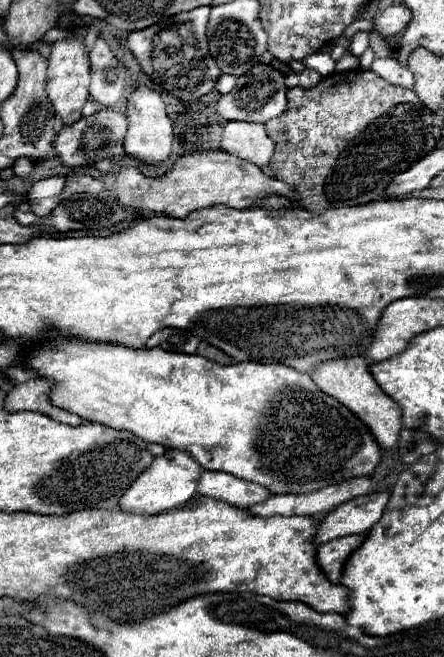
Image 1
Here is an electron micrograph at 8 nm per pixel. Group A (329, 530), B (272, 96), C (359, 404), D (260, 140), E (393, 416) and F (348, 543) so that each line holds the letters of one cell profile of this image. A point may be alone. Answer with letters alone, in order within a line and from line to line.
A
B
C E
D
F

